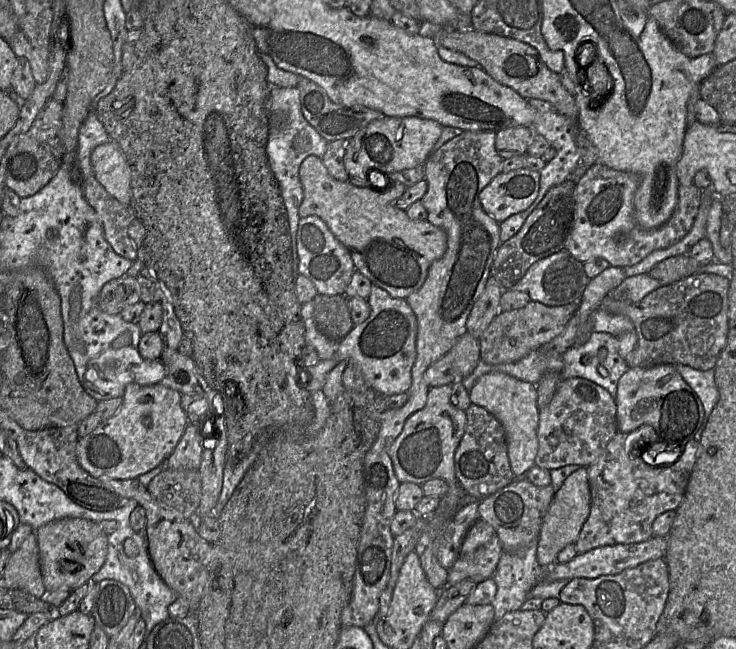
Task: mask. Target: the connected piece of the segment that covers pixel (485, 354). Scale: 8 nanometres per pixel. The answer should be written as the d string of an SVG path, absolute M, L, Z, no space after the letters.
M530 301L526 306L509 311L499 311L480 335L480 358L487 364L513 363L559 335L579 307L579 302L563 306L546 306Z

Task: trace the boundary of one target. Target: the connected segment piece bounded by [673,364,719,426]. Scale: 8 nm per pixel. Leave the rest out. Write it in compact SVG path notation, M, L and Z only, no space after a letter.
M681 364L673 366L701 400L704 408L704 426L719 400L719 391L715 383L714 368L707 371L700 371Z

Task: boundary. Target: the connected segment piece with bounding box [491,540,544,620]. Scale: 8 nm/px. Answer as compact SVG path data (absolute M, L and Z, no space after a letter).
M533 540L523 550L502 553L491 577L497 587L491 602L495 620L507 612L520 610L529 591L540 581L544 568L537 562L536 550L537 540Z

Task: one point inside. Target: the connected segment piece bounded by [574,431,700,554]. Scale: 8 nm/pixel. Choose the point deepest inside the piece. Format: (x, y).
(625, 499)

